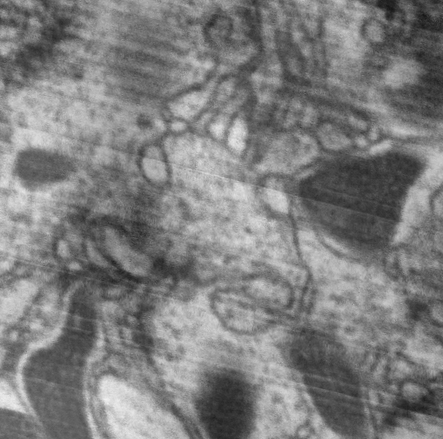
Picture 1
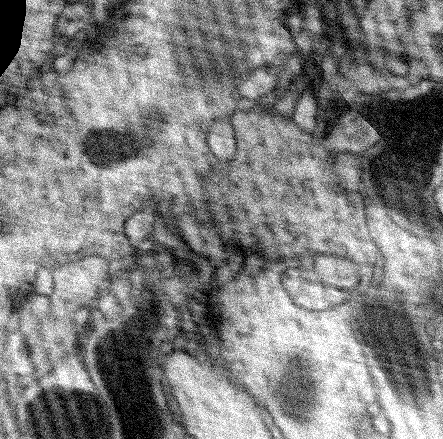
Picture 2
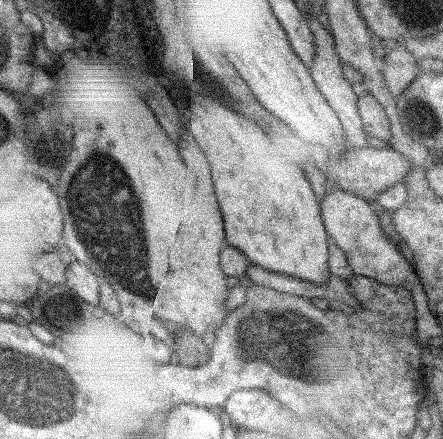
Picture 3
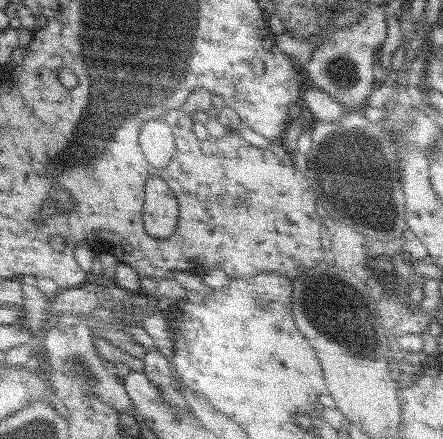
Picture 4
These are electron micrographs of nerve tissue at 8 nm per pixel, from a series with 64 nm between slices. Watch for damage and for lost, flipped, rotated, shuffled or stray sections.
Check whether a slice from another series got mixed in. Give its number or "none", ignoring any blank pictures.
3

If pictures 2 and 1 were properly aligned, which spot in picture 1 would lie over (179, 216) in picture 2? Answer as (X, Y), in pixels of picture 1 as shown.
(110, 237)

